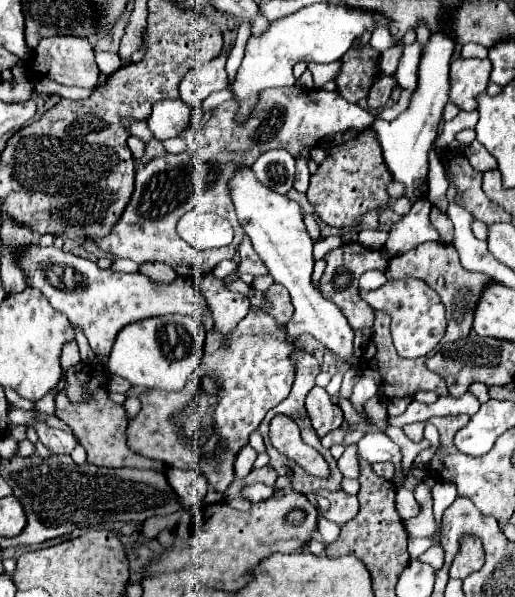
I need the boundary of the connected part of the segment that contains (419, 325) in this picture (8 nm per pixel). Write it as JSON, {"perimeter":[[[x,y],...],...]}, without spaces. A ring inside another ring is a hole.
{"perimeter":[[[402,278],[402,280],[386,282],[376,290],[360,290],[360,296],[372,308],[384,310],[392,316],[390,332],[392,332],[394,348],[402,358],[420,358],[430,354],[446,332],[444,306],[438,294],[418,278]]]}

